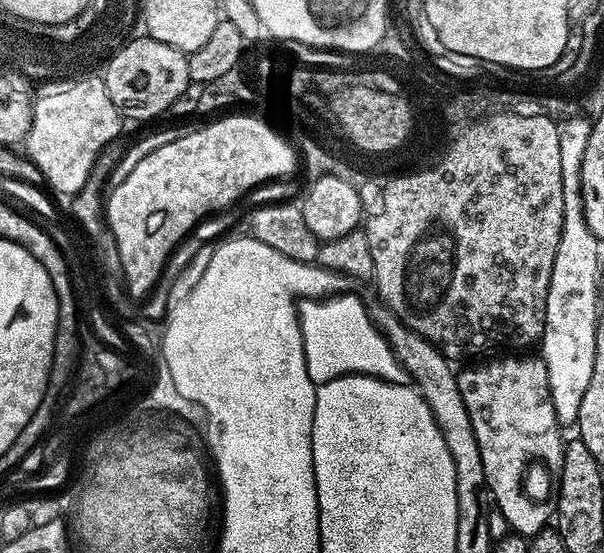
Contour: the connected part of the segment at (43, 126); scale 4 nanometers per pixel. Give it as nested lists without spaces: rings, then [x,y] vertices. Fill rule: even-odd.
[[[83,74],[66,82],[68,84],[63,84],[44,96],[34,97],[31,129],[25,139],[25,156],[31,164],[35,163],[36,170],[47,179],[47,184],[53,191],[64,192],[67,198],[71,198],[81,190],[81,186],[85,186],[85,178],[89,178],[89,170],[93,170],[93,162],[105,142],[120,135],[121,113],[117,106],[113,106],[113,98],[109,98],[109,90],[99,76]]]

